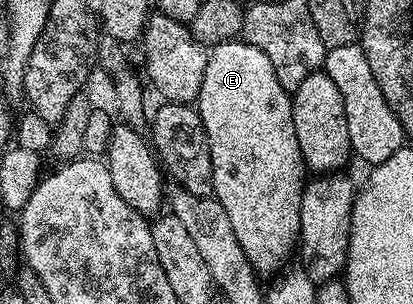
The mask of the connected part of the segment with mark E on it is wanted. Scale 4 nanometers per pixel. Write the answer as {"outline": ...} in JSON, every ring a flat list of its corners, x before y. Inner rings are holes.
{"outline":[[244,40,221,42,209,50,207,72,203,72,203,86,199,88,195,108,203,120,211,148,212,197,223,204,223,212,227,212,231,228,235,228,235,240,239,240,239,248,243,248,249,263,258,275,265,276,292,250,294,253,301,233,299,208,307,167,299,152,299,136,295,136,290,91,279,84,271,60,267,60,259,48]]}

